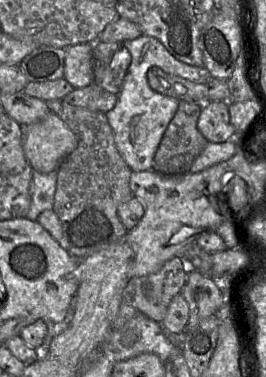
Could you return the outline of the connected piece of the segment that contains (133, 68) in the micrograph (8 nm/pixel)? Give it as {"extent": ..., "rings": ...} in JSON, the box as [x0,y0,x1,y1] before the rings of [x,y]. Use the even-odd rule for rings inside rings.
{"extent":[106,34,212,172],"rings":[[[142,34],[140,37],[127,40],[122,44],[129,50],[131,54],[131,63],[124,77],[122,88],[117,95],[115,107],[106,114],[108,123],[113,131],[116,148],[134,172],[149,171],[152,169],[153,158],[161,142],[164,132],[166,131],[170,121],[177,112],[179,100],[169,97],[152,90],[148,83],[148,71],[151,67],[158,67],[167,74],[178,76],[193,82],[207,84],[212,78],[208,70],[204,67],[196,67],[185,64],[177,60],[165,46],[156,38]]]}

